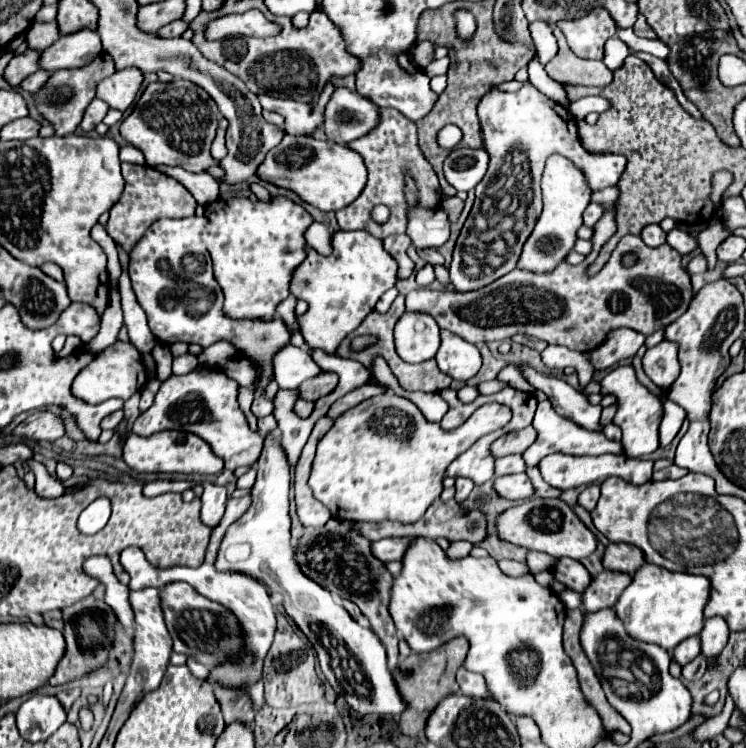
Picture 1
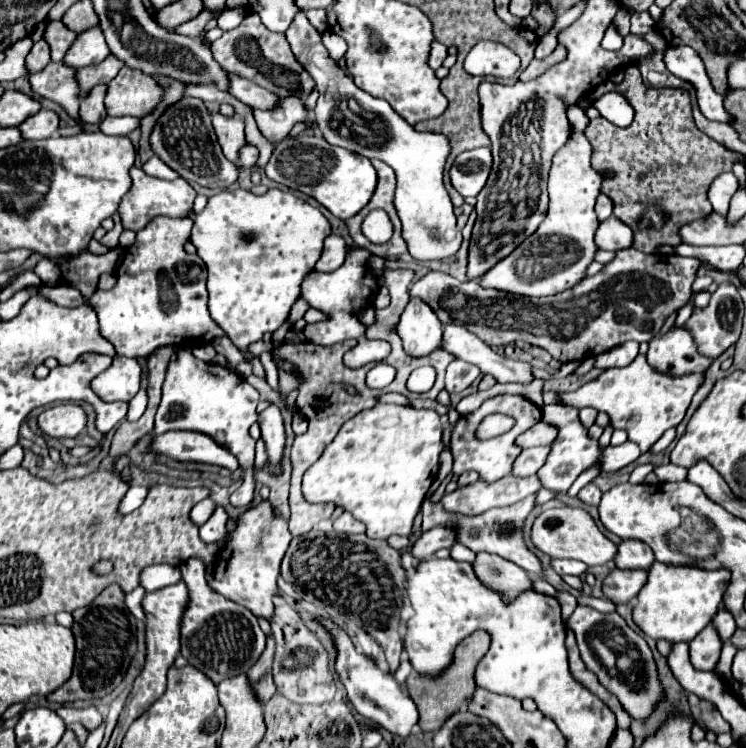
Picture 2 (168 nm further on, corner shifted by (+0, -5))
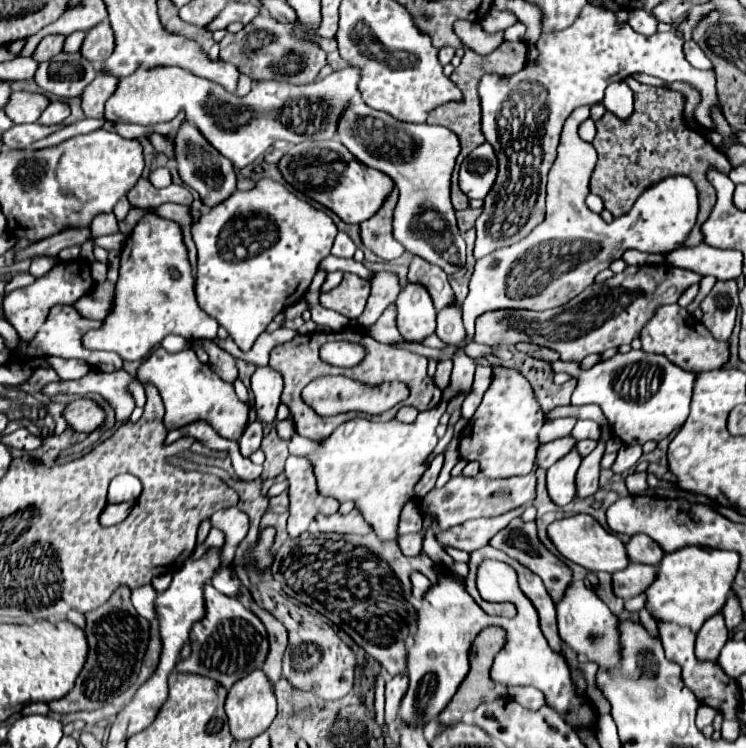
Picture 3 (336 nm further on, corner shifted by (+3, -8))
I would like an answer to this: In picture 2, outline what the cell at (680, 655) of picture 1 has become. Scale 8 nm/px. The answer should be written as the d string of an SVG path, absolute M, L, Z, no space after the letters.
M708 625L702 633L698 633L690 641L690 661L692 661L694 669L712 671L718 661L720 649L722 649L722 643L716 635L716 629L712 625Z

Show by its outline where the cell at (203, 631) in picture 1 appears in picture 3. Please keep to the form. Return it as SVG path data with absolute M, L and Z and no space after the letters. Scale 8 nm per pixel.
M211 584L205 586L205 606L207 606L205 618L201 618L191 630L191 646L193 646L191 656L195 660L193 666L195 670L181 670L181 672L201 674L217 680L225 688L231 688L245 674L263 666L269 652L269 638L261 620L247 606L243 606L237 598L217 592Z

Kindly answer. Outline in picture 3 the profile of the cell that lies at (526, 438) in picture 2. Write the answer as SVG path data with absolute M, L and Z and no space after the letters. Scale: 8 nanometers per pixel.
M567 416L567 418L555 418L555 420L549 420L541 434L539 434L539 442L545 444L545 442L551 442L551 440L557 440L557 438L563 438L563 436L569 436L573 426L575 426L577 418L573 416Z

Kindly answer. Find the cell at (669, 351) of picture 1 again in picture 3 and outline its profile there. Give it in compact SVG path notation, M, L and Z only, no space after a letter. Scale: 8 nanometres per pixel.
M669 304L665 308L659 308L653 314L653 320L649 320L649 324L645 324L645 330L641 330L639 338L641 338L645 352L663 354L669 360L673 360L673 364L681 366L687 372L715 370L715 368L725 366L729 360L729 342L715 340L707 332L707 328L679 304Z

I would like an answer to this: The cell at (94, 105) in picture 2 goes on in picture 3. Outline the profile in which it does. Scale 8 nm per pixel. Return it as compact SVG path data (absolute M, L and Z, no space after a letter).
M103 70L97 74L97 78L83 92L83 112L87 118L103 118L103 106L115 92L117 84L119 78L113 78L113 74L107 74Z

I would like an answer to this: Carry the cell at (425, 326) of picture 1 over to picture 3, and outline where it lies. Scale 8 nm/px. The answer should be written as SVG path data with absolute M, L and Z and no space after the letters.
M407 284L397 296L397 328L407 340L423 340L435 332L435 306L421 284Z

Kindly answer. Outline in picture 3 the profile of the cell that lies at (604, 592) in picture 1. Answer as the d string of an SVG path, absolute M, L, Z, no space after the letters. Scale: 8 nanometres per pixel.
M631 562L625 570L613 574L613 592L615 596L629 600L649 588L653 580L657 578L657 566L647 564L635 564Z

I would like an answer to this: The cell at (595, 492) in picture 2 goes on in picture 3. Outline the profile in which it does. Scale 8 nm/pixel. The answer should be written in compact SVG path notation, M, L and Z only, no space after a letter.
M609 426L601 428L603 432L603 440L597 444L597 448L583 458L579 470L577 470L577 496L579 498L587 498L587 496L593 496L597 490L599 490L599 472L601 472L601 458L603 458L603 452L605 452L605 442L609 440L611 436L611 430Z

